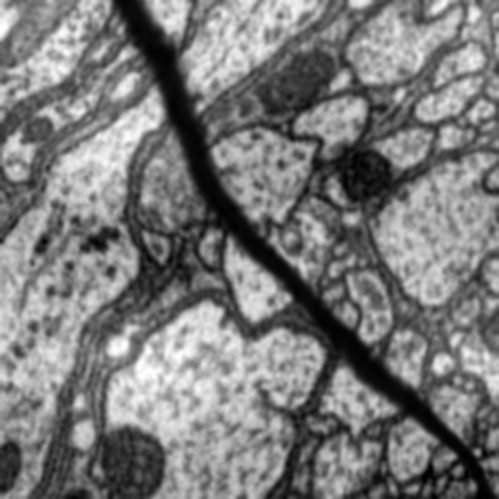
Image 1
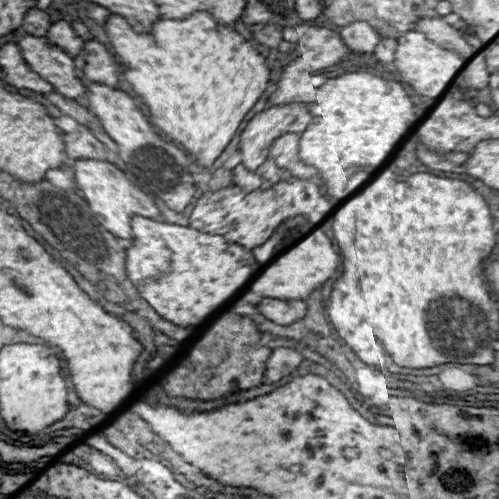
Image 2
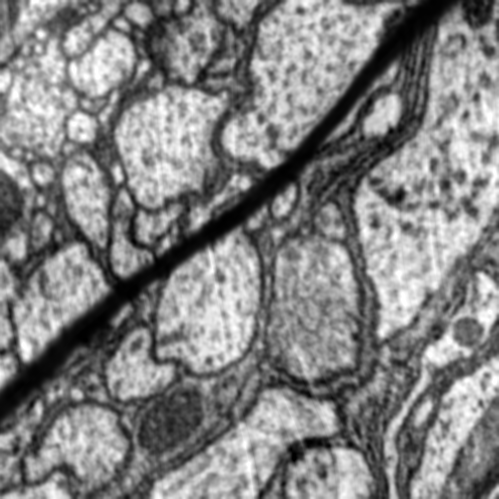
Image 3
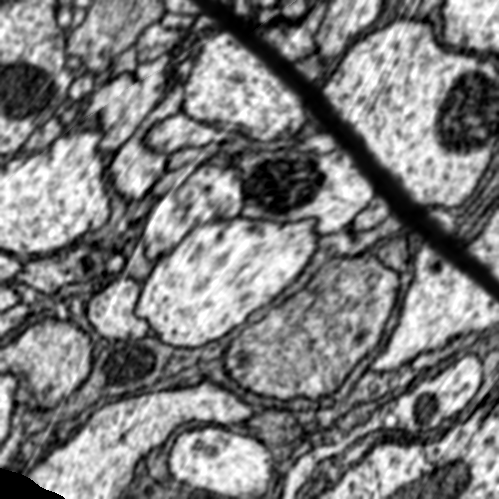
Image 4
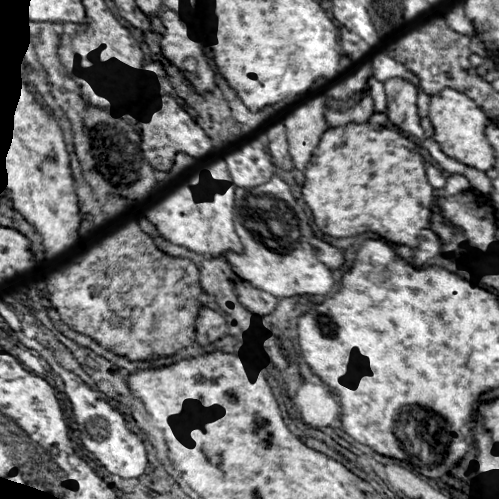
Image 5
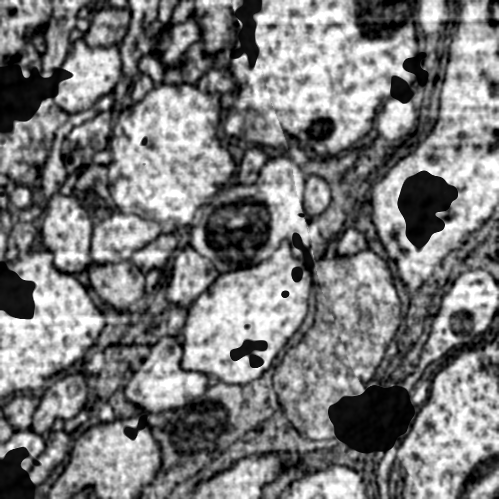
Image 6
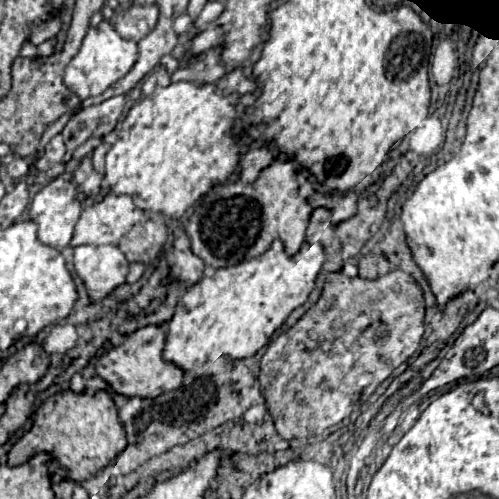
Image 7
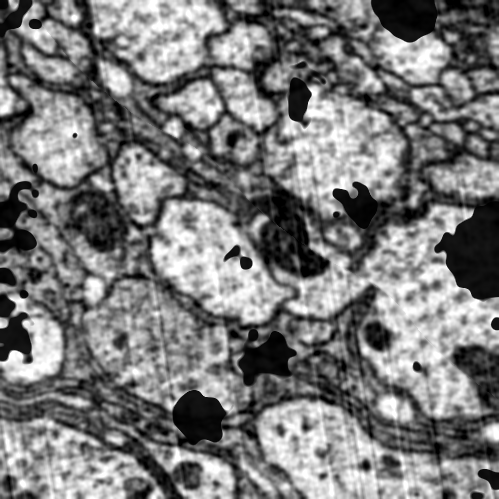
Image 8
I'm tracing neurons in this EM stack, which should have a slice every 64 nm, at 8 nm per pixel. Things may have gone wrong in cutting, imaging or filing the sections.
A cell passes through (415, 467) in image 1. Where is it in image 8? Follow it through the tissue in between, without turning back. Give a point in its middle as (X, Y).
(417, 56)

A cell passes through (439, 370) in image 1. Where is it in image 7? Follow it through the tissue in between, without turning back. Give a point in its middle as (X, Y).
(18, 170)

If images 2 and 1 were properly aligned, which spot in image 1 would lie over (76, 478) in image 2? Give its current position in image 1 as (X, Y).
(95, 24)

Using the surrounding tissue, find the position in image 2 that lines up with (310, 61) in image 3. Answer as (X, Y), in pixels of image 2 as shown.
(427, 234)

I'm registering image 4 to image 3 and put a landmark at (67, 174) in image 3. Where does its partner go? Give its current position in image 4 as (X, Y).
(108, 87)

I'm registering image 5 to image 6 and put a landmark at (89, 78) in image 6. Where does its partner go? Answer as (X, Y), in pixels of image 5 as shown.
(455, 123)

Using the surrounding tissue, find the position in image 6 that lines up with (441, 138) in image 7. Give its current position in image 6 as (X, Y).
(415, 118)

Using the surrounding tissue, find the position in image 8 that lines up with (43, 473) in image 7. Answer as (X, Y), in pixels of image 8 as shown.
(6, 108)

